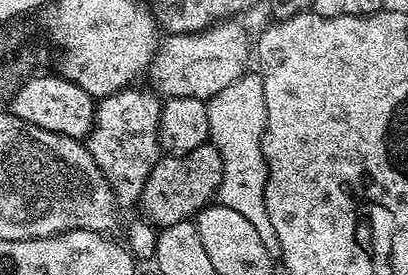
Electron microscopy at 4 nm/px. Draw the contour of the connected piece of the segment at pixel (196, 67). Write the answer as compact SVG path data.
M235 19L219 21L199 33L172 33L160 40L145 74L150 88L160 98L192 97L210 101L217 91L225 91L229 83L237 83L248 72L253 61L253 41Z

